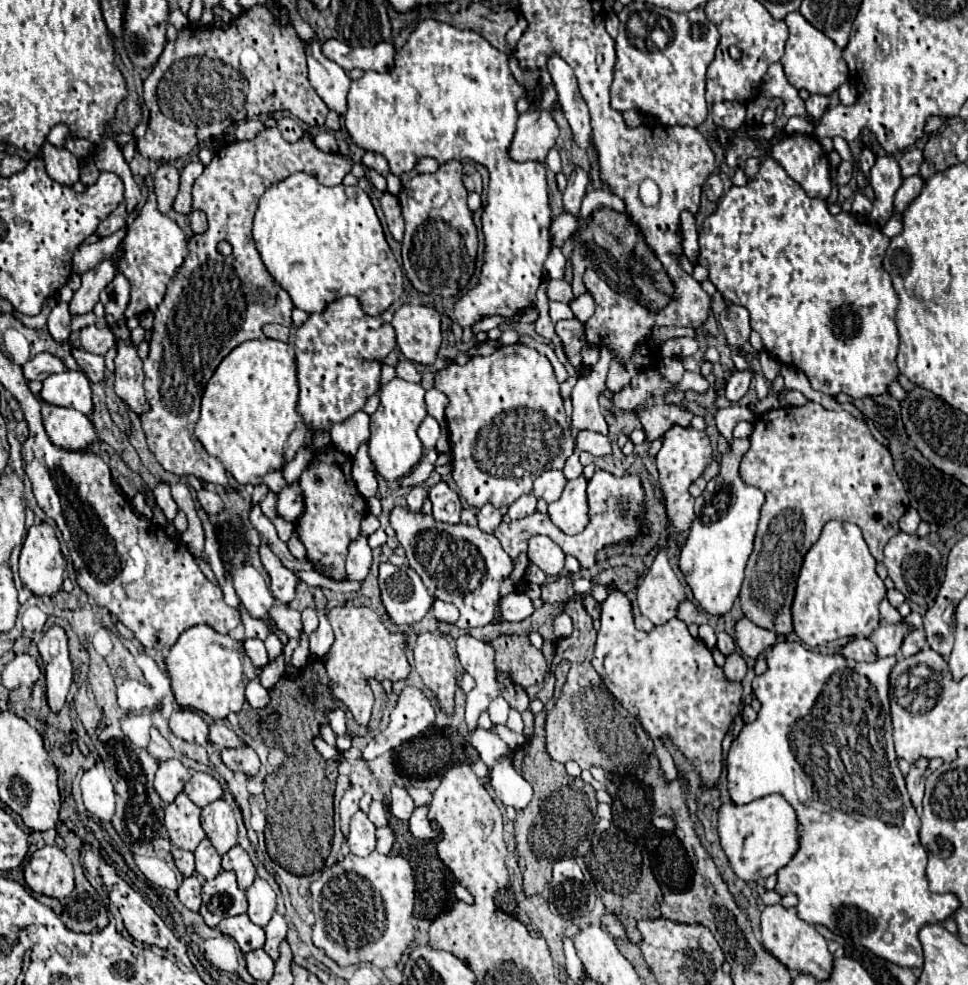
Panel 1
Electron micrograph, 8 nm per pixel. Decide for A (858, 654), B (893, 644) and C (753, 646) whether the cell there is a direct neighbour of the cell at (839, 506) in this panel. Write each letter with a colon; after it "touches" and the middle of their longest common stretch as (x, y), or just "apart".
A: apart
B: apart
C: touches (761, 626)

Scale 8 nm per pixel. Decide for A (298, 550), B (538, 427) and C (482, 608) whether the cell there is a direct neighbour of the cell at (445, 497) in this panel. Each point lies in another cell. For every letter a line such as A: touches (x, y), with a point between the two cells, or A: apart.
A: apart
B: touches (460, 496)
C: touches (443, 522)

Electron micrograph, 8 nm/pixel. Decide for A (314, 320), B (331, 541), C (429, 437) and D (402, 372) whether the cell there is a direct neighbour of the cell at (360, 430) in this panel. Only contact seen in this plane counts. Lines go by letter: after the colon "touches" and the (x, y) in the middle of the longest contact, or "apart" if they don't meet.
A: touches (345, 418)
B: touches (342, 451)
C: apart
D: apart

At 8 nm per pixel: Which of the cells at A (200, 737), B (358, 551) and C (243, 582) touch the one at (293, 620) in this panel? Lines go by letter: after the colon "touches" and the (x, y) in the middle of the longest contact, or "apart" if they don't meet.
A: apart
B: apart
C: touches (270, 615)

